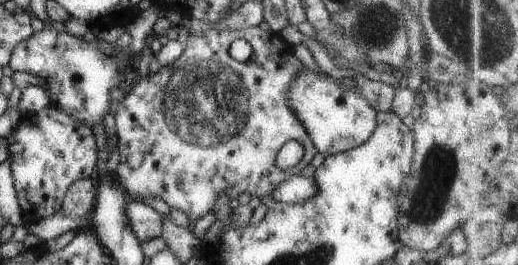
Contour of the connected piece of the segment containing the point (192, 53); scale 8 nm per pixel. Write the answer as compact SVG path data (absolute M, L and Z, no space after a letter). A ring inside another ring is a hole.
M252 26L244 29L210 29L206 31L189 32L186 49L183 49L182 55L180 55L178 59L172 61L171 64L162 66L158 73L153 74L150 72L149 75L144 75L144 77L134 76L126 86L126 96L124 99L113 106L117 127L115 134L117 135L118 147L121 153L120 163L116 167L114 175L123 188L132 195L132 201L138 201L138 197L142 197L142 199L143 197L159 198L168 205L170 210L177 209L183 211L189 219L198 221L202 219L204 215L213 211L214 203L220 195L226 194L231 200L238 198L242 193L249 193L251 197L262 198L264 195L271 194L276 189L276 186L280 185L285 179L300 174L302 169L312 161L312 158L318 151L312 143L310 135L306 133L304 123L296 117L296 113L292 111L292 107L290 107L290 103L288 103L288 97L286 97L288 89L292 87L292 81L298 77L298 73L304 71L304 64L293 55L291 52L293 49L294 46L288 45L279 32L264 31L260 26ZM236 39L246 39L252 46L251 56L245 62L234 60L228 51L230 45ZM291 139L302 143L304 146L304 155L294 167L280 169L275 162L278 150L286 141L290 141ZM134 153L140 153L140 155L144 157L144 161L142 161L142 165L140 165L138 169L129 169L126 159L129 155L134 155Z

